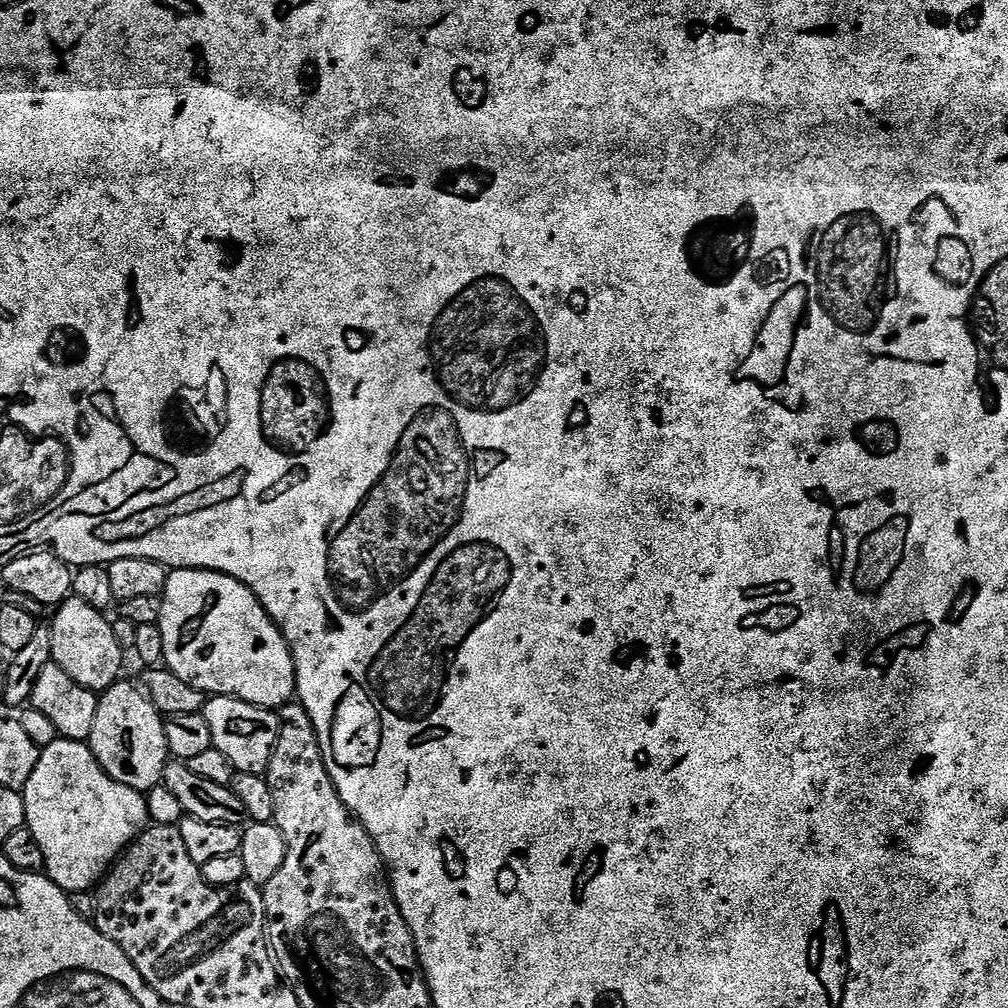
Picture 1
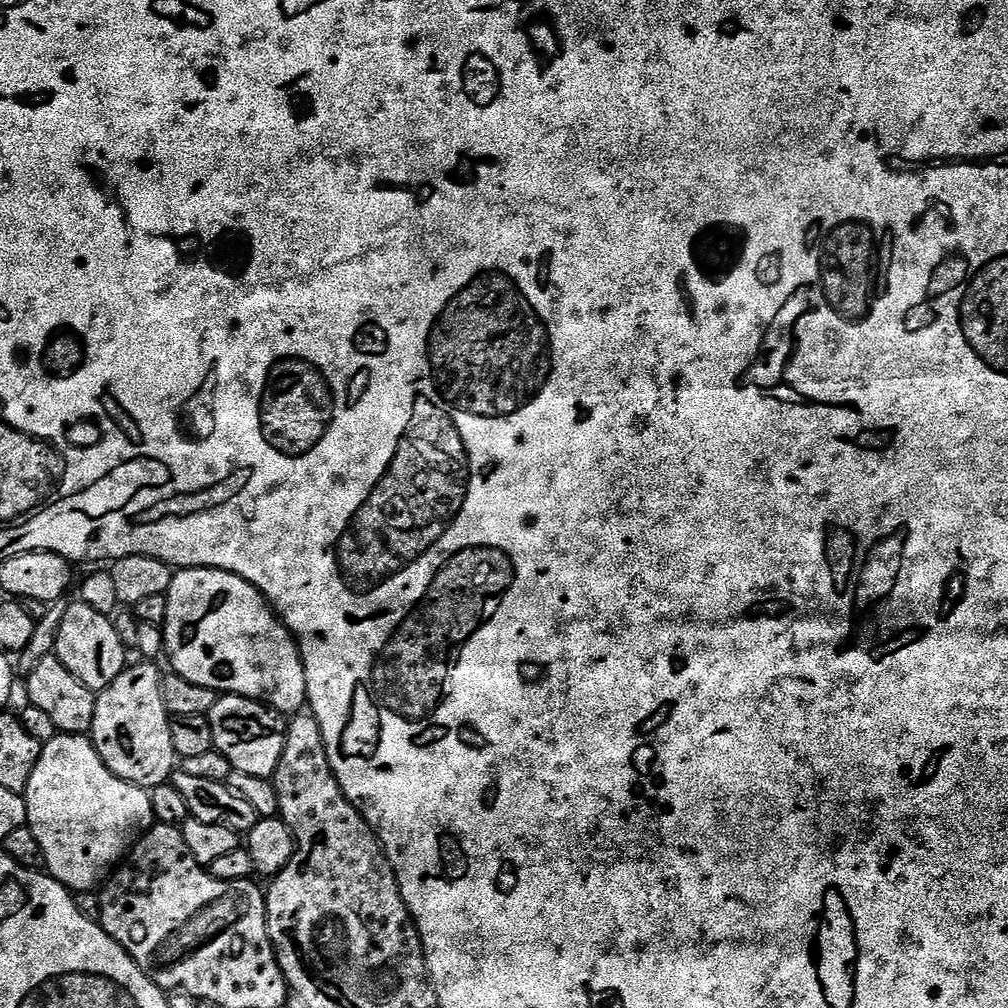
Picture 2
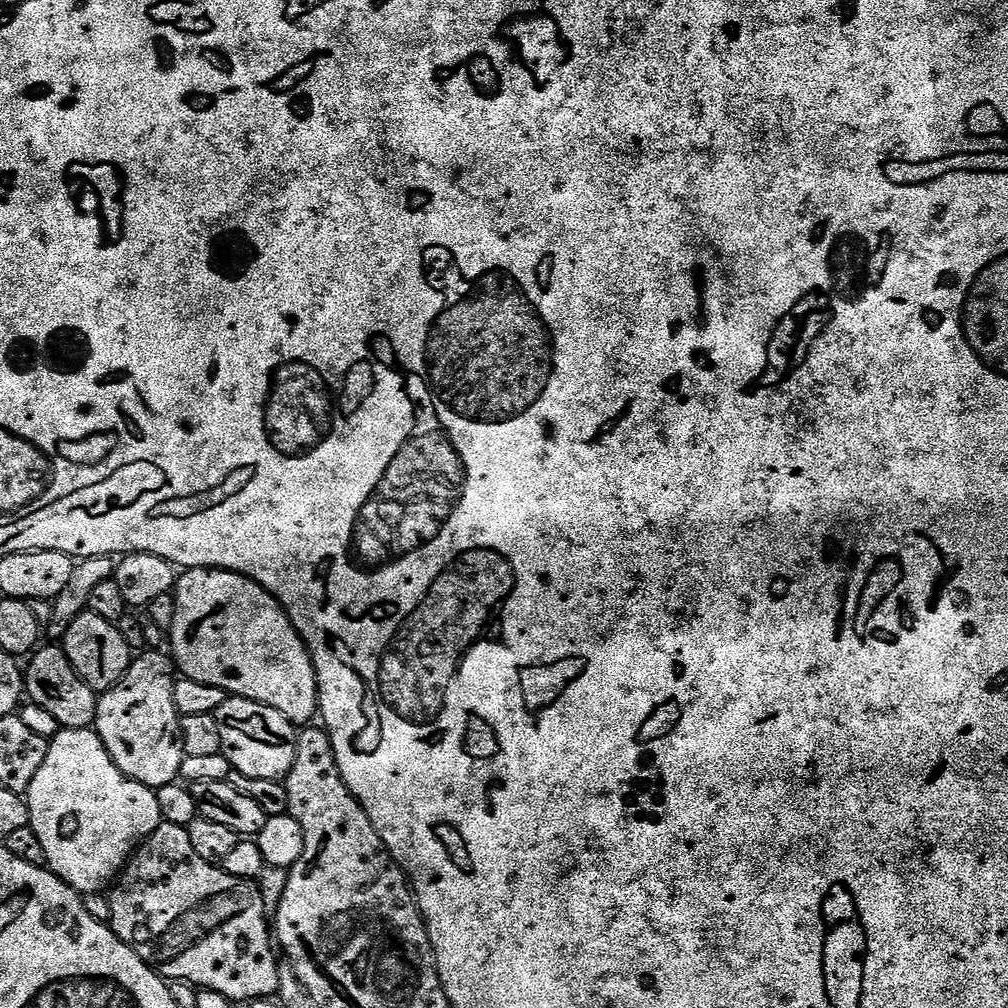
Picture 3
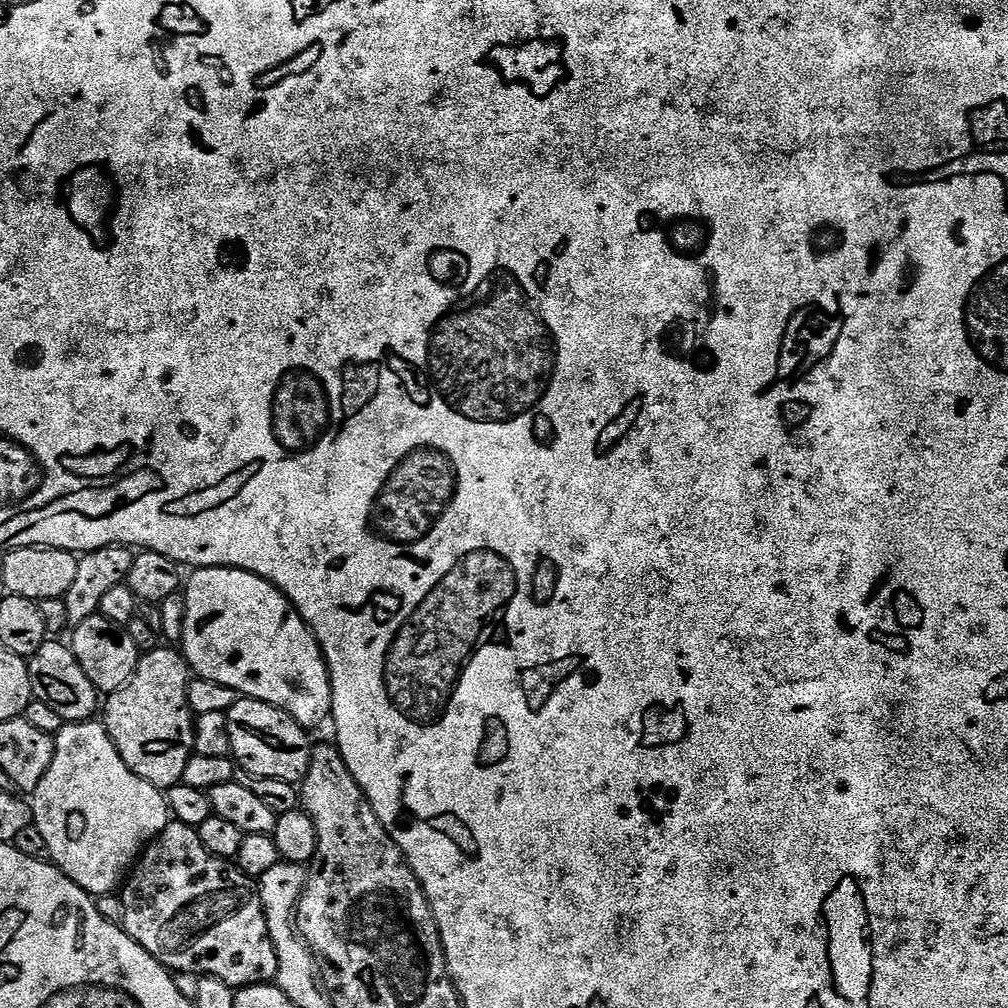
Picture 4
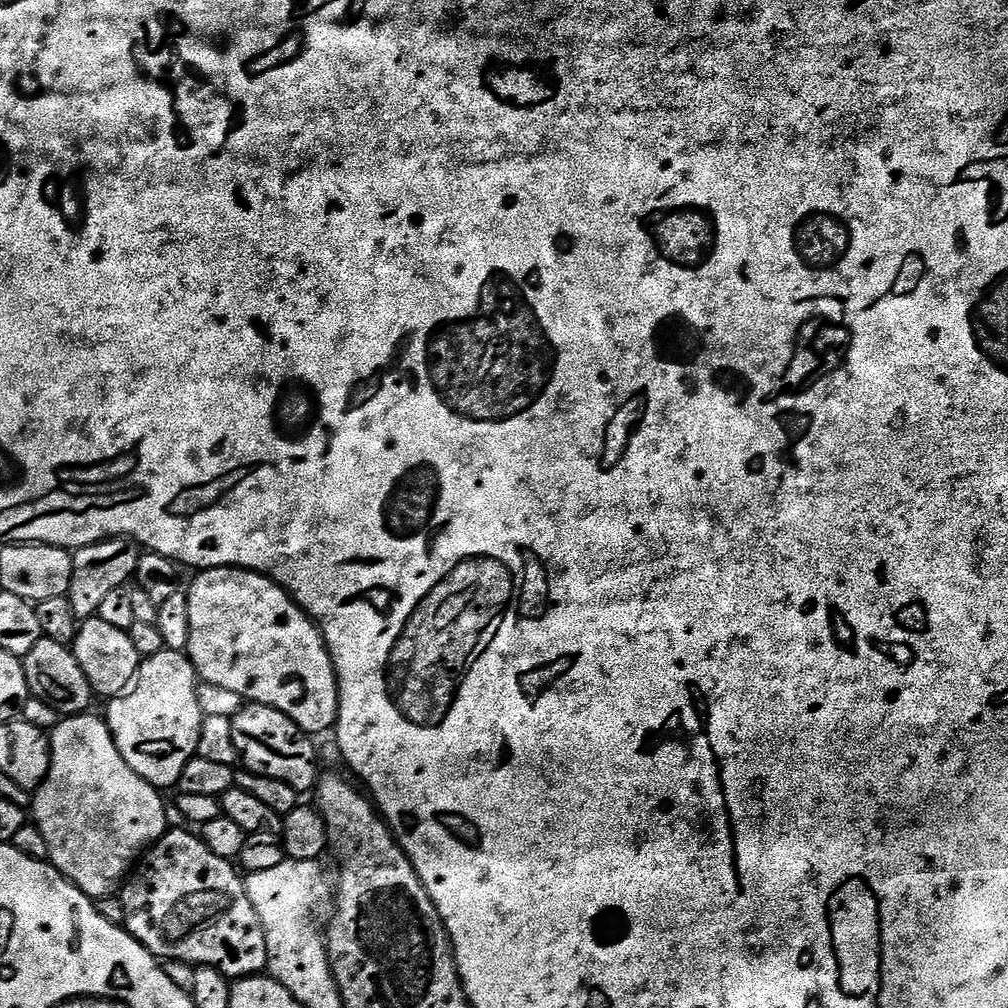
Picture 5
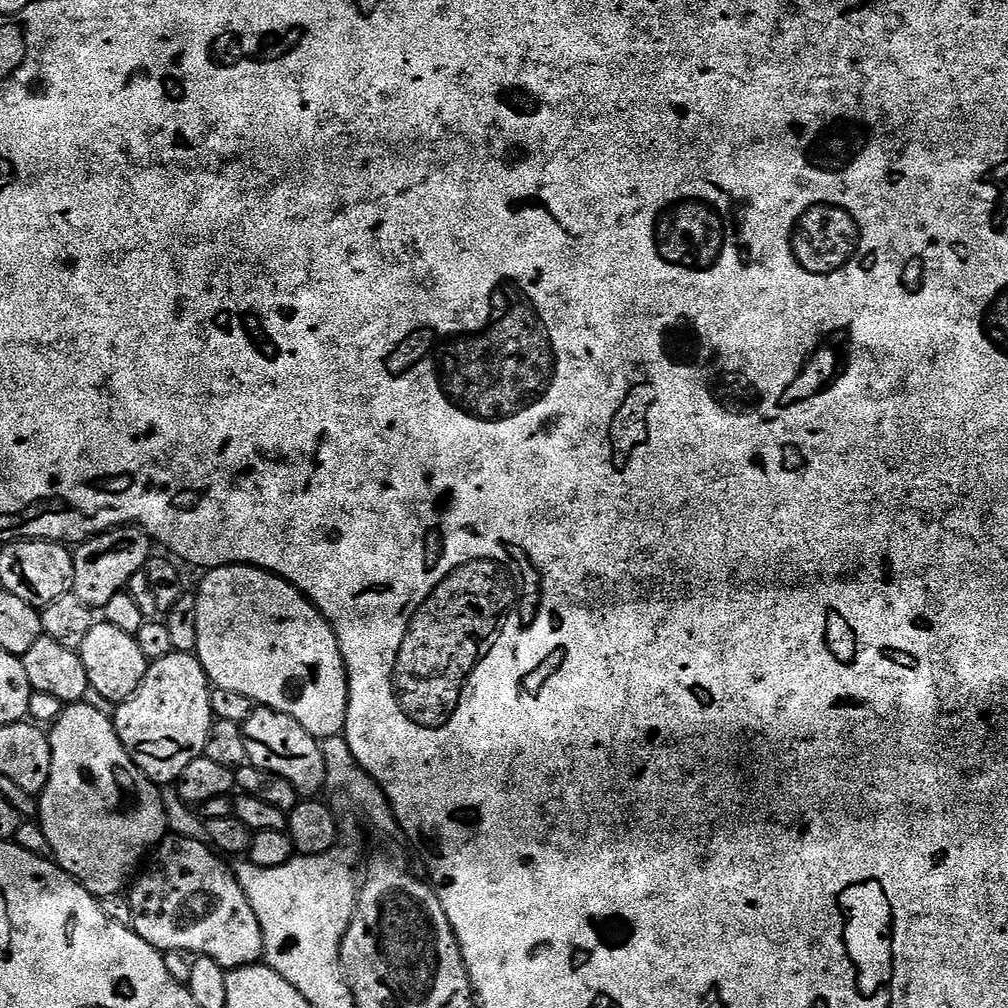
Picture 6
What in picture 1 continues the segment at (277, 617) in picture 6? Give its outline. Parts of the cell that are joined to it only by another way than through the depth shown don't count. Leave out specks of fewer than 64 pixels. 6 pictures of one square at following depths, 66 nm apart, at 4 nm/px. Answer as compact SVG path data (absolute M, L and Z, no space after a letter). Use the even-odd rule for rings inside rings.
M177 568L168 573L168 581L164 587L163 597L162 618L159 622L162 646L164 647L163 663L169 672L178 674L178 678L182 678L182 682L190 682L190 686L202 690L209 697L236 696L242 702L250 702L259 708L271 708L273 710L283 708L285 704L289 703L296 696L294 658L292 657L292 652L288 649L288 643L284 640L284 634L280 631L280 627L268 617L268 612L262 606L260 599L245 584L221 572L208 572L205 568Z

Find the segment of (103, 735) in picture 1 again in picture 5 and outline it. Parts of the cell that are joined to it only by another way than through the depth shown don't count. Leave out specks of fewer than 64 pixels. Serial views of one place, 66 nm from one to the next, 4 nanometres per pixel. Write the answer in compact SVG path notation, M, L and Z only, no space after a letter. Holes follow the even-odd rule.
M165 648L163 652L143 657L135 683L131 685L130 690L107 701L106 723L112 731L112 737L122 758L126 758L134 774L138 774L148 784L153 784L157 790L165 790L164 788L170 787L171 784L172 787L179 785L182 770L186 770L186 762L190 762L196 756L205 718L198 700L201 683L187 651L176 652L172 648Z

